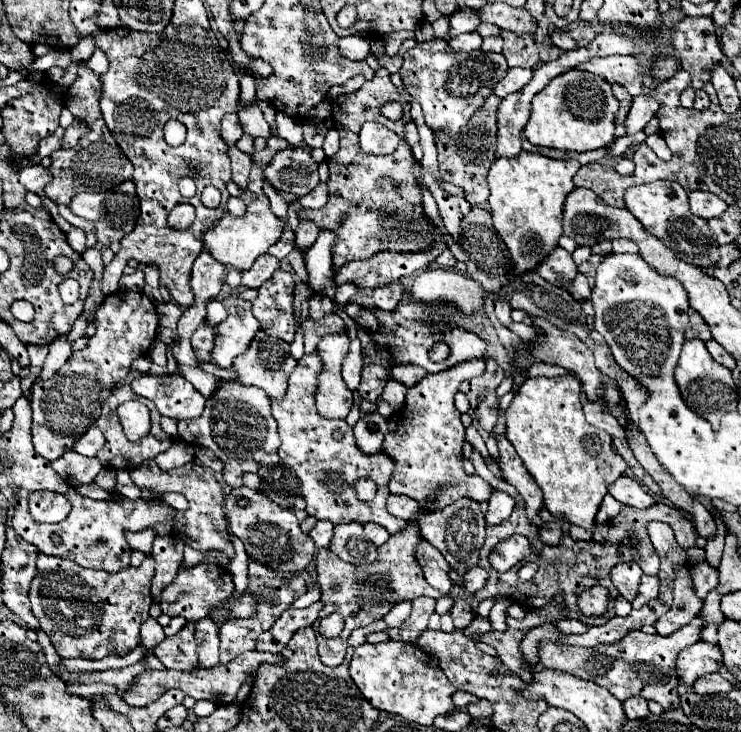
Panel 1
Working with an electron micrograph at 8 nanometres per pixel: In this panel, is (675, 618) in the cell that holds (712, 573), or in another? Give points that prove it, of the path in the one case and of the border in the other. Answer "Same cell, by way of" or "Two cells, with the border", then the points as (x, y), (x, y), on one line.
Two cells, with the border (692, 566), (692, 587), (695, 587), (695, 592), (699, 595), (699, 598), (704, 599)

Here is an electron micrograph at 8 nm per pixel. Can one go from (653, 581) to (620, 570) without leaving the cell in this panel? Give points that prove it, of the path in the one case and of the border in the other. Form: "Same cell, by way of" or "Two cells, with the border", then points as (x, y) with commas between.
Two cells, with the border (632, 602), (637, 597), (640, 581), (644, 575)

